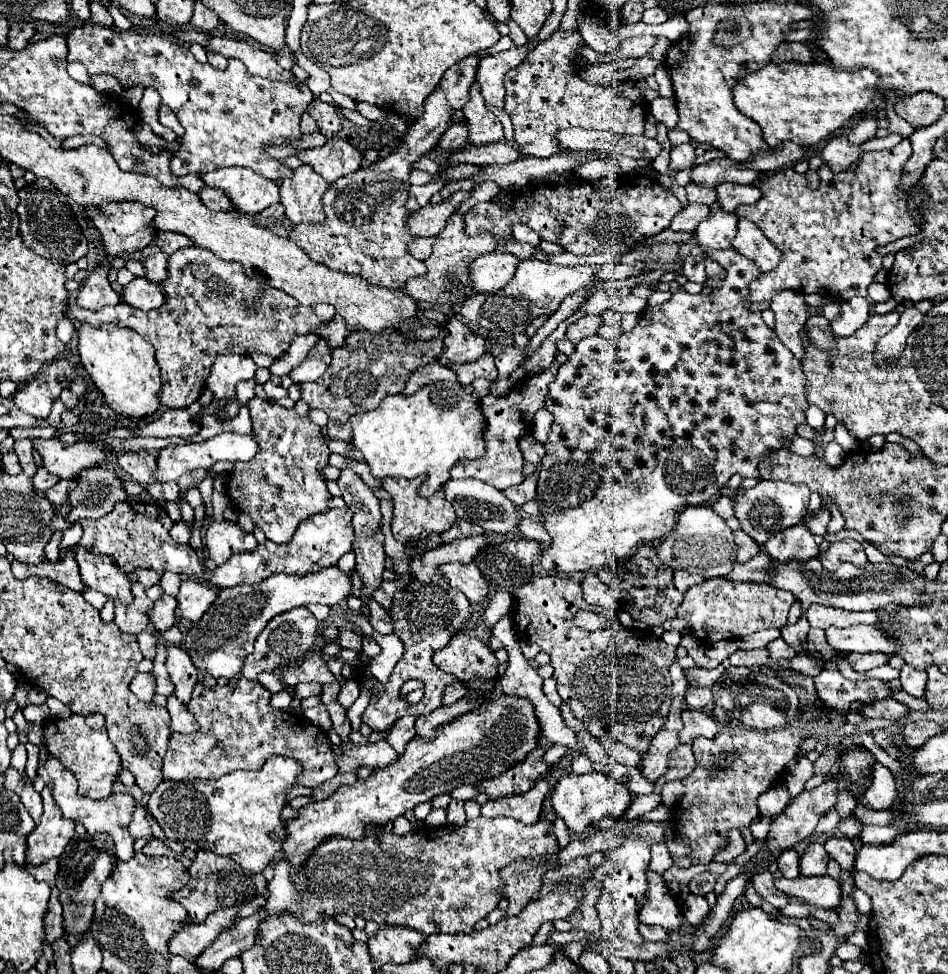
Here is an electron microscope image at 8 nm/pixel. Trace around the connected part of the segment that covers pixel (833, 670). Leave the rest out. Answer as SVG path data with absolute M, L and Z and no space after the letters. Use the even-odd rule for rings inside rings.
M834 661L822 663L822 671L814 677L814 683L816 683L820 699L828 707L840 711L846 717L846 723L852 723L852 725L866 723L868 717L864 717L862 709L870 705L872 701L886 699L890 695L888 683L880 679L848 681L846 677L842 677ZM856 701L860 701L860 707L852 709L852 703Z

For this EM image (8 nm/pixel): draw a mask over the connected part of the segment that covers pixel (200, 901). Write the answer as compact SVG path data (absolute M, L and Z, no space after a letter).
M198 851L196 859L190 865L189 884L182 891L172 893L170 899L180 901L186 907L188 917L196 923L202 923L212 911L234 907L236 903L240 903L240 899L250 901L256 897L266 897L266 889L268 879L264 873L248 873L228 857L220 857L210 851Z

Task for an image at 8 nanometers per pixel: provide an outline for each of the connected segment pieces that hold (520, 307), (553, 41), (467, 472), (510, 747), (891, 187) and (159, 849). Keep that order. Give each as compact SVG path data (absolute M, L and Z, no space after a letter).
M520 261L516 275L508 281L508 285L496 293L476 293L462 305L462 315L468 321L478 321L486 329L500 329L524 333L534 317L552 315L560 307L560 303L584 289L592 277L596 275L596 267L592 265L576 265L576 267L558 267L546 261Z
M560 27L546 41L538 43L518 65L504 77L506 113L514 125L514 141L524 155L552 157L562 151L556 135L568 127L612 131L616 135L644 133L648 103L638 81L618 81L610 85L590 85L580 75L578 49L586 47L580 31L570 35Z
M556 365L550 369L544 369L542 373L526 377L520 385L514 385L508 395L504 397L484 397L480 399L480 409L484 413L484 457L478 457L476 461L458 461L456 469L452 469L452 479L462 479L462 477L474 477L480 481L486 481L488 485L494 485L496 489L504 491L506 487L518 485L524 475L522 475L522 453L518 449L520 437L528 433L530 421L534 419L536 411L544 407L546 395L548 395L548 383L552 383L556 377Z
M502 695L498 699L484 699L484 703L478 709L456 717L452 723L446 723L444 727L440 725L432 741L420 741L420 737L414 737L406 745L404 755L392 765L376 769L368 779L358 779L354 785L342 785L334 795L330 795L324 801L318 801L318 803L314 801L302 807L300 817L286 823L288 839L284 841L282 853L288 857L292 865L302 865L306 857L312 853L312 849L316 849L324 839L332 835L360 839L364 837L366 825L384 825L390 819L402 815L404 811L414 809L422 801L430 801L436 795L450 793L464 783L478 785L486 777L496 777L504 773L504 769L510 769L512 765L516 765L516 761L524 761L524 757L532 749L536 749L538 737L540 737L540 723L538 723L538 717L534 713L534 705L530 699L514 697L514 695Z
M902 139L892 149L864 153L864 159L856 169L832 173L830 167L822 165L818 169L818 189L810 189L806 175L800 175L794 169L782 169L764 177L760 181L762 199L754 205L740 205L736 213L740 219L756 223L786 257L772 273L762 273L750 283L750 309L768 309L772 295L782 289L820 293L832 301L846 301L854 295L866 297L868 285L882 267L882 255L876 247L920 231L924 215L920 211L912 215L914 209L910 207L910 199L912 191L922 191L922 195L926 195L924 189L918 185L912 185L908 193L900 193L898 189L900 175L904 175L904 163L910 155L910 141Z
M152 839L152 841L148 841L144 847L142 847L142 853L144 855L148 855L148 857L156 857L156 855L170 855L170 857L176 857L176 859L180 859L180 855L178 853L174 853L164 841L160 841L160 839Z

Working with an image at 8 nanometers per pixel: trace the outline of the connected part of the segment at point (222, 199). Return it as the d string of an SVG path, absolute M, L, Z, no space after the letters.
M206 187L204 191L198 193L198 197L202 199L202 203L208 207L208 209L232 209L232 203L228 201L228 195L220 189L214 189L214 187Z

